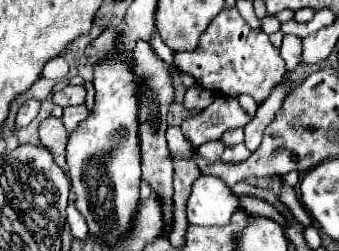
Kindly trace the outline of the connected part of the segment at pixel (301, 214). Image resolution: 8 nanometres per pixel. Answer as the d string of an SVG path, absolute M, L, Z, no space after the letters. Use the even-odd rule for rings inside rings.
M279 177L279 179L281 179L281 195L279 195L279 199L291 209L291 213L295 215L295 219L299 219L299 223L303 223L305 227L311 227L311 225L313 225L313 219L311 219L309 213L303 209L301 201L299 201L299 197L297 197L295 187L289 187L289 185L283 181L283 177Z

